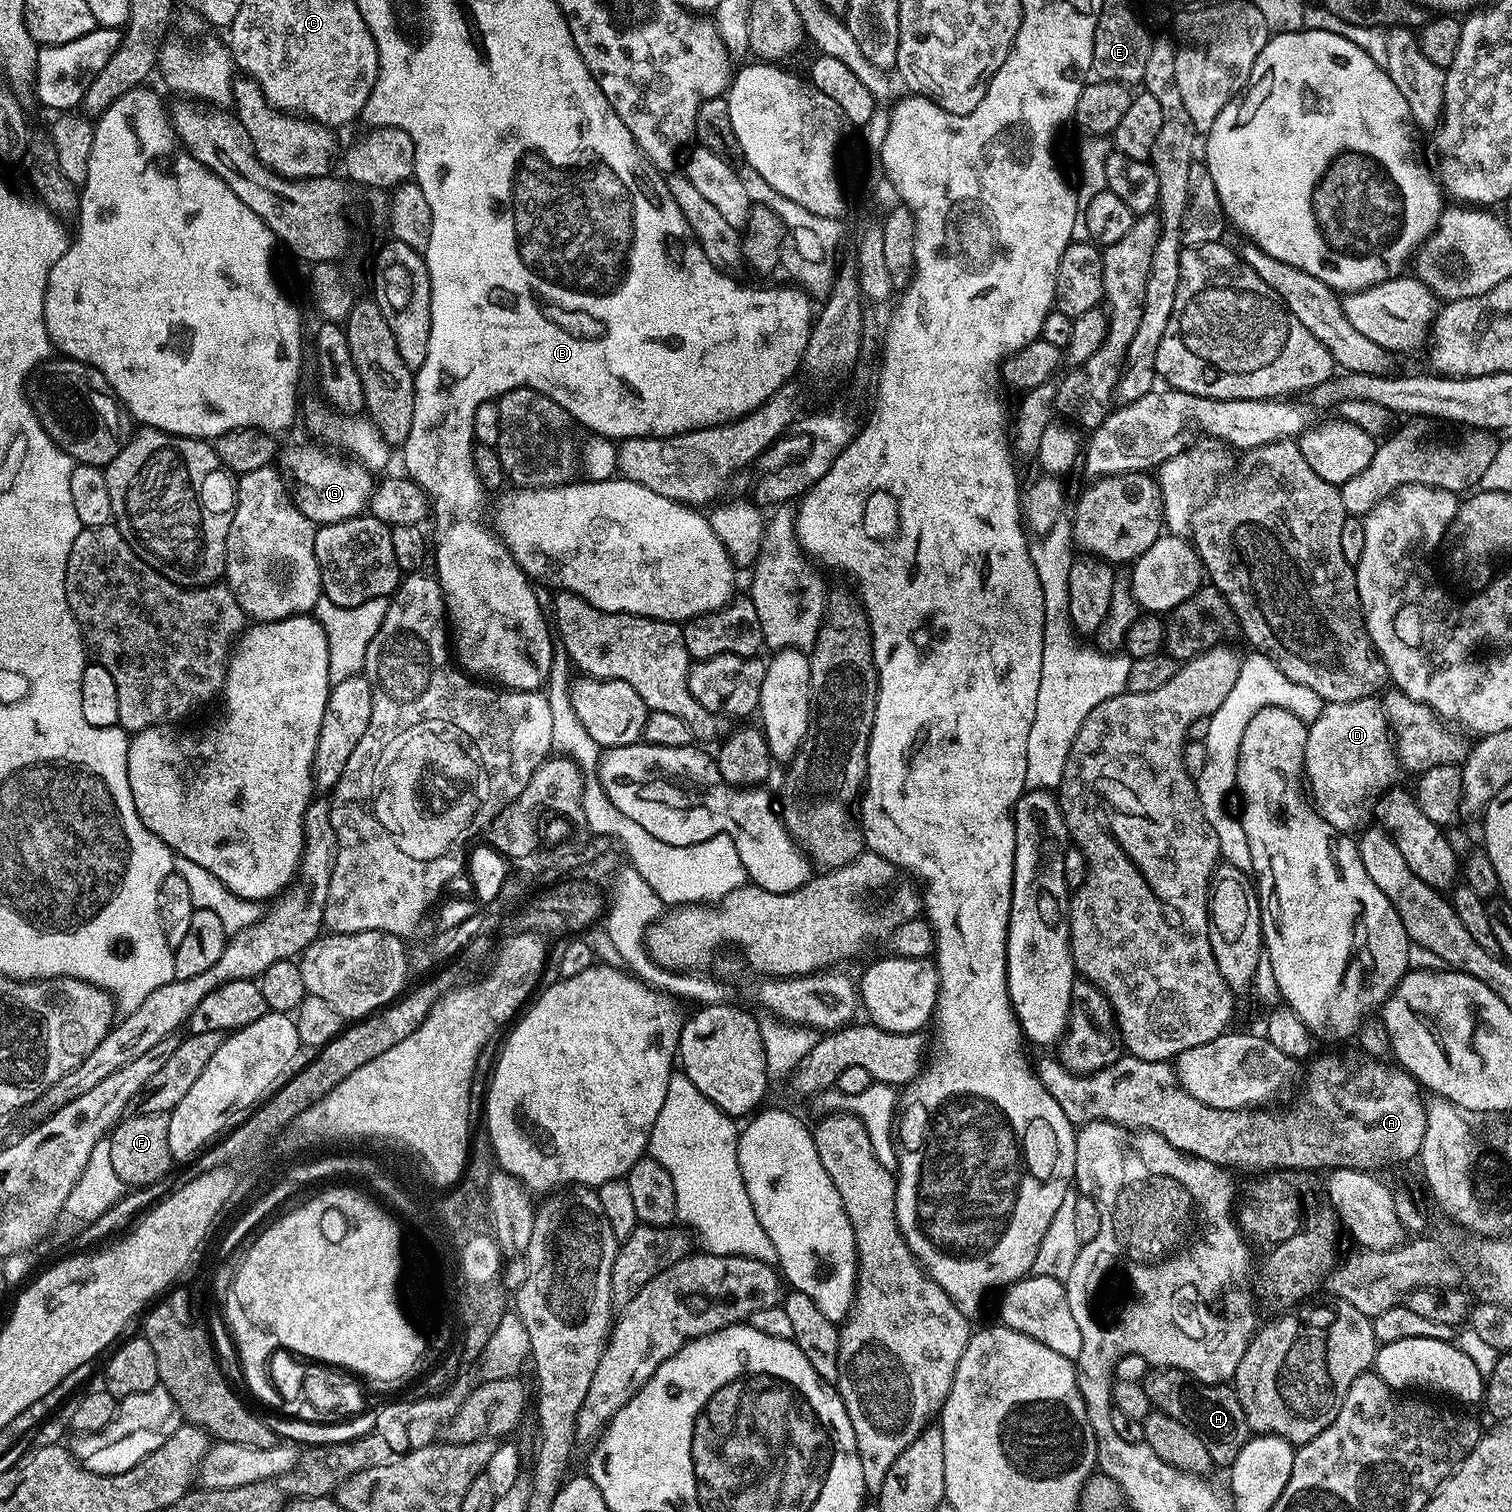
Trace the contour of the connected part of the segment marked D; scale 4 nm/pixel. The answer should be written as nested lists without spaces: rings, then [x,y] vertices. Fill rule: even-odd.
[[[1376,698],[1345,704],[1325,703],[1317,720],[1308,724],[1304,763],[1306,784],[1320,817],[1330,822],[1330,826],[1334,826],[1339,832],[1359,833],[1365,827],[1364,820],[1373,819],[1380,797],[1399,781],[1396,779],[1402,773],[1402,761],[1390,739],[1390,721],[1385,715],[1383,703]]]

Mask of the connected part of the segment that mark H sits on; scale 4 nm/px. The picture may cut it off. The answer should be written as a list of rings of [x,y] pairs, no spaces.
[[[1153,1367],[1144,1377],[1146,1398],[1150,1398],[1153,1409],[1165,1412],[1170,1418],[1182,1422],[1193,1434],[1198,1434],[1202,1446],[1210,1450],[1213,1465],[1231,1466],[1242,1454],[1242,1446],[1250,1438],[1250,1429],[1246,1422],[1246,1414],[1242,1410],[1242,1402],[1238,1402],[1235,1391],[1228,1384],[1207,1384],[1194,1379],[1177,1368]]]

